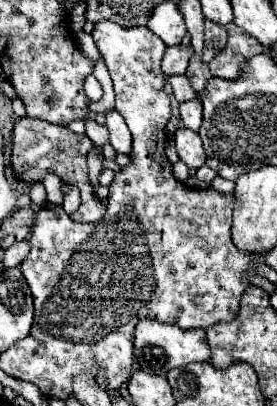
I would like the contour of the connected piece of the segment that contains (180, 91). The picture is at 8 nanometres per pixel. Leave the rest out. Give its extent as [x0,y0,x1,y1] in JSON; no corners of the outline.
[168,76,196,102]

